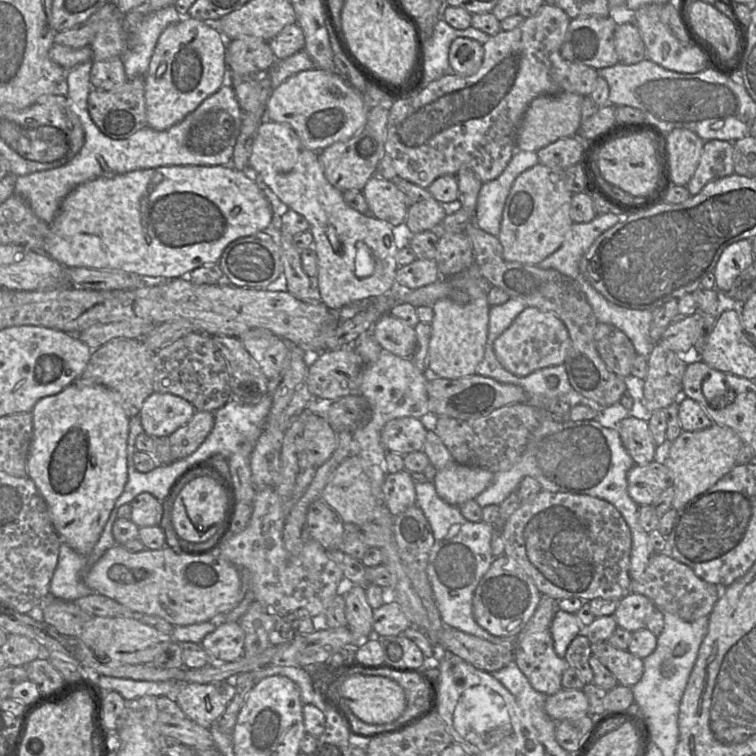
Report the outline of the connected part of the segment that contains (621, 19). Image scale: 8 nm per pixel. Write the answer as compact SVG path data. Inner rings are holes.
M610 7L610 16L617 25L614 45L619 62L635 64L646 59L646 48L638 27L633 22L633 12L624 7Z

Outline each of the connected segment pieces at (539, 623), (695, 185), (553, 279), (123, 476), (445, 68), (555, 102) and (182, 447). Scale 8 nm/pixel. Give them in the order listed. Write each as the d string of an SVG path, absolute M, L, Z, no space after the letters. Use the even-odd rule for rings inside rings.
M542 595L541 600L525 627L516 636L514 645L514 661L527 677L531 686L540 693L553 695L562 689L562 675L568 666L564 658L559 657L553 647L551 623L558 610L558 601Z
M705 141L698 166L686 187L694 196L708 182L733 174L733 167L733 142Z
M474 223L466 227L465 234L472 244L474 261L491 286L502 289L510 298L521 300L527 307L552 312L565 324L571 341L564 365L575 392L601 407L620 402L627 386L624 378L607 368L596 349L594 333L598 321L579 283L555 269L505 260L498 237L481 230Z
M73 383L58 394L38 400L31 413L33 440L27 459L27 476L34 481L47 502L53 526L62 542L66 542L81 555L89 555L128 479L130 417L117 401L117 396L105 386Z
M443 18L438 20L432 35L424 38L424 85L446 74L454 74L449 63L449 49L452 41L458 37L471 38L483 45L490 35L472 26L464 30L455 29Z
M562 92L533 99L518 128L516 150L537 152L560 138L576 135L582 121L581 107L584 97L578 93Z
M196 410L193 417L169 436L174 460L186 458L205 441L214 427L214 413Z

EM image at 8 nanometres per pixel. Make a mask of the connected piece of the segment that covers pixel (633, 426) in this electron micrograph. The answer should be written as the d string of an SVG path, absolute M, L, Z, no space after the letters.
M628 416L619 423L617 431L635 465L643 466L654 461L657 446L646 420Z

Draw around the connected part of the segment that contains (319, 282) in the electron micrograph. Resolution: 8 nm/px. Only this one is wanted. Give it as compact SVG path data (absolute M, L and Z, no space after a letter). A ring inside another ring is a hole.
M268 121L259 125L248 171L268 186L287 208L308 221L318 259L318 272L313 280L320 300L330 310L340 310L354 302L378 297L396 286L399 265L393 226L349 207L343 199L343 192L326 179L318 152L304 147L289 124ZM358 241L365 243L373 252L376 270L370 277L359 278L355 273Z

